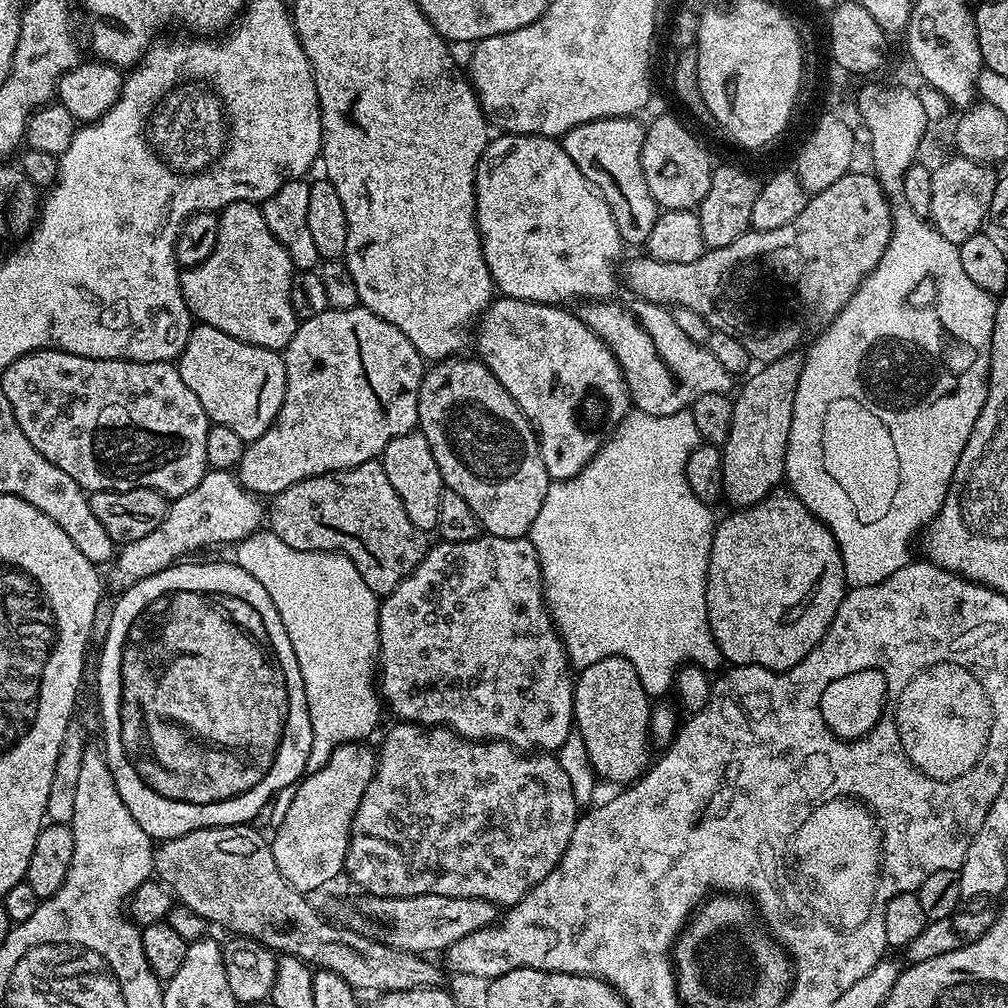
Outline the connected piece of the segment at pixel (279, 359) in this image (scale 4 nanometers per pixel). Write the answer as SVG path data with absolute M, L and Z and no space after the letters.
M197 323L190 335L182 354L178 357L178 367L182 374L182 382L198 394L198 402L202 402L202 410L206 410L212 424L230 426L238 438L246 442L257 440L274 422L278 410L286 394L286 366L283 355L279 351L254 346L242 342L238 338L230 338L230 334L222 334L209 324Z

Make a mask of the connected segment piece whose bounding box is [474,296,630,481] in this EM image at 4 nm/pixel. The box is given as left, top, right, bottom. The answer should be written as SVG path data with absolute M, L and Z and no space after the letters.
M500 296L493 299L487 310L481 314L478 321L480 333L477 336L475 333L474 336L474 344L476 340L476 348L480 351L479 359L492 371L494 378L498 378L498 382L502 382L502 386L506 386L506 390L512 395L514 402L518 402L518 406L532 421L532 426L536 429L536 439L540 441L542 462L546 462L546 470L553 481L569 480L580 473L600 453L600 447L604 445L604 441L616 431L624 417L630 412L628 382L624 379L624 372L620 369L619 362L614 358L612 351L602 342L602 338L598 338L598 334L594 334L594 330L590 330L590 326L582 323L575 311L567 312L568 310L567 307L555 304L535 304L529 300Z

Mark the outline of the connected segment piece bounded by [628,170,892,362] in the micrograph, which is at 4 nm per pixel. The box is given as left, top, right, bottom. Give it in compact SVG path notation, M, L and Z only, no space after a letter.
M849 170L845 176L838 178L838 182L834 182L834 186L826 186L826 190L809 195L802 214L798 214L798 218L794 222L790 222L786 226L778 226L778 230L766 230L765 232L746 231L738 238L734 238L734 242L730 242L730 246L707 249L704 256L698 258L698 262L686 262L685 264L670 262L667 264L666 262L658 262L650 255L641 254L637 260L632 260L628 264L628 288L633 292L631 295L661 306L698 310L698 314L702 314L702 318L706 318L706 322L713 330L725 332L734 338L738 338L742 342L742 346L746 346L746 350L752 355L753 361L771 362L795 353L797 351L796 347L800 344L800 339L804 336L804 331L808 328L808 323L812 320L812 316L820 316L824 312L825 321L831 322L847 306L852 295L860 289L860 284L878 266L878 262L882 258L882 254L892 237L892 206L890 197L885 194L884 187L880 185L880 181L876 179L871 171L856 171Z

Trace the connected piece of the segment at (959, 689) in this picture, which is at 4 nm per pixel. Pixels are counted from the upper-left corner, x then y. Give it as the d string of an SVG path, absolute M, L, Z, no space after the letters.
M922 666L912 676L900 684L898 690L887 692L886 716L898 726L898 732L902 732L900 742L906 742L902 749L903 755L910 762L915 762L914 770L928 778L928 780L952 780L952 778L932 778L932 776L954 776L962 770L966 770L980 750L984 748L984 742L990 732L990 706L982 692L982 688L976 684L976 680L960 666Z

